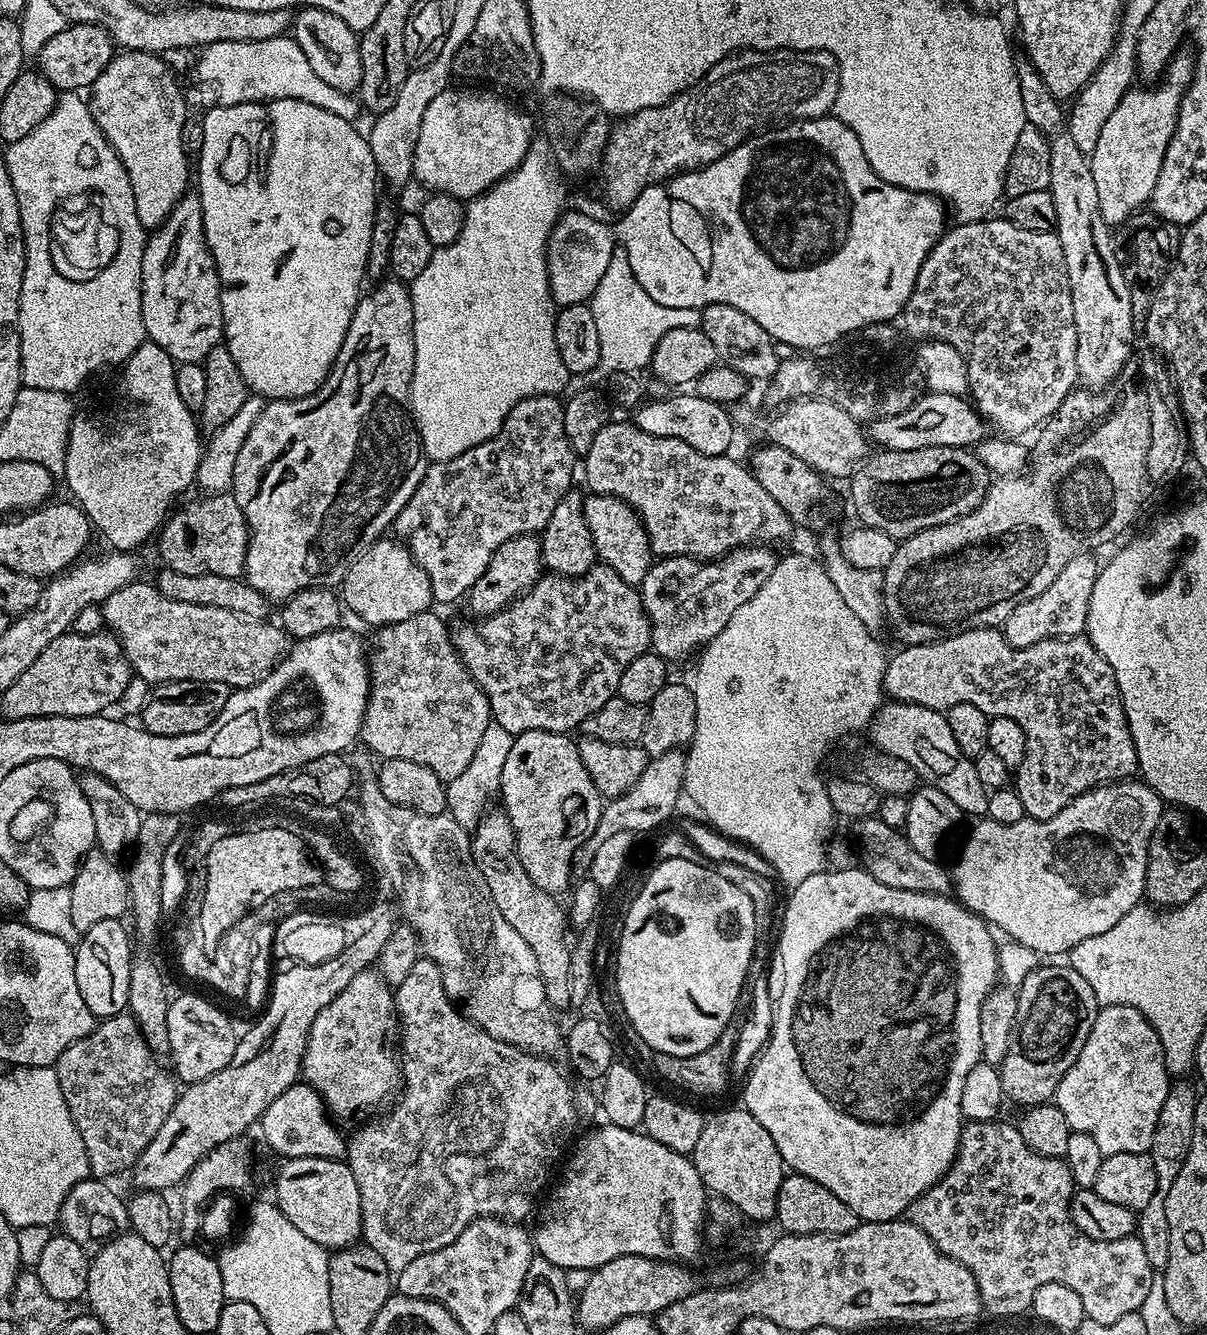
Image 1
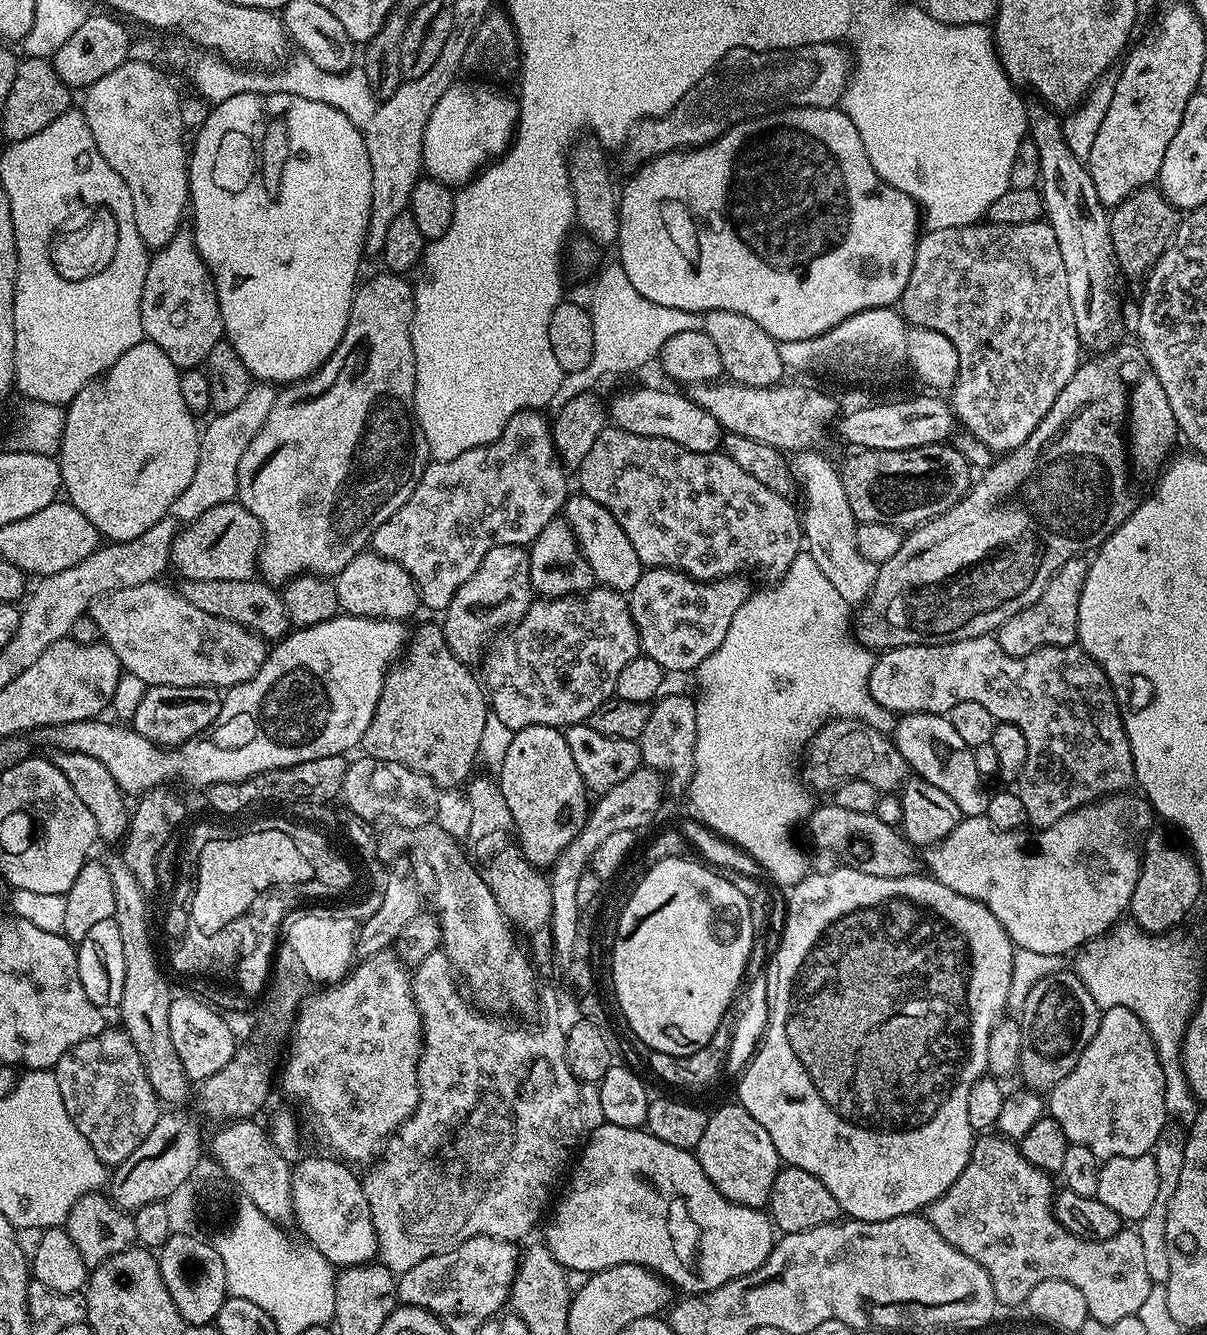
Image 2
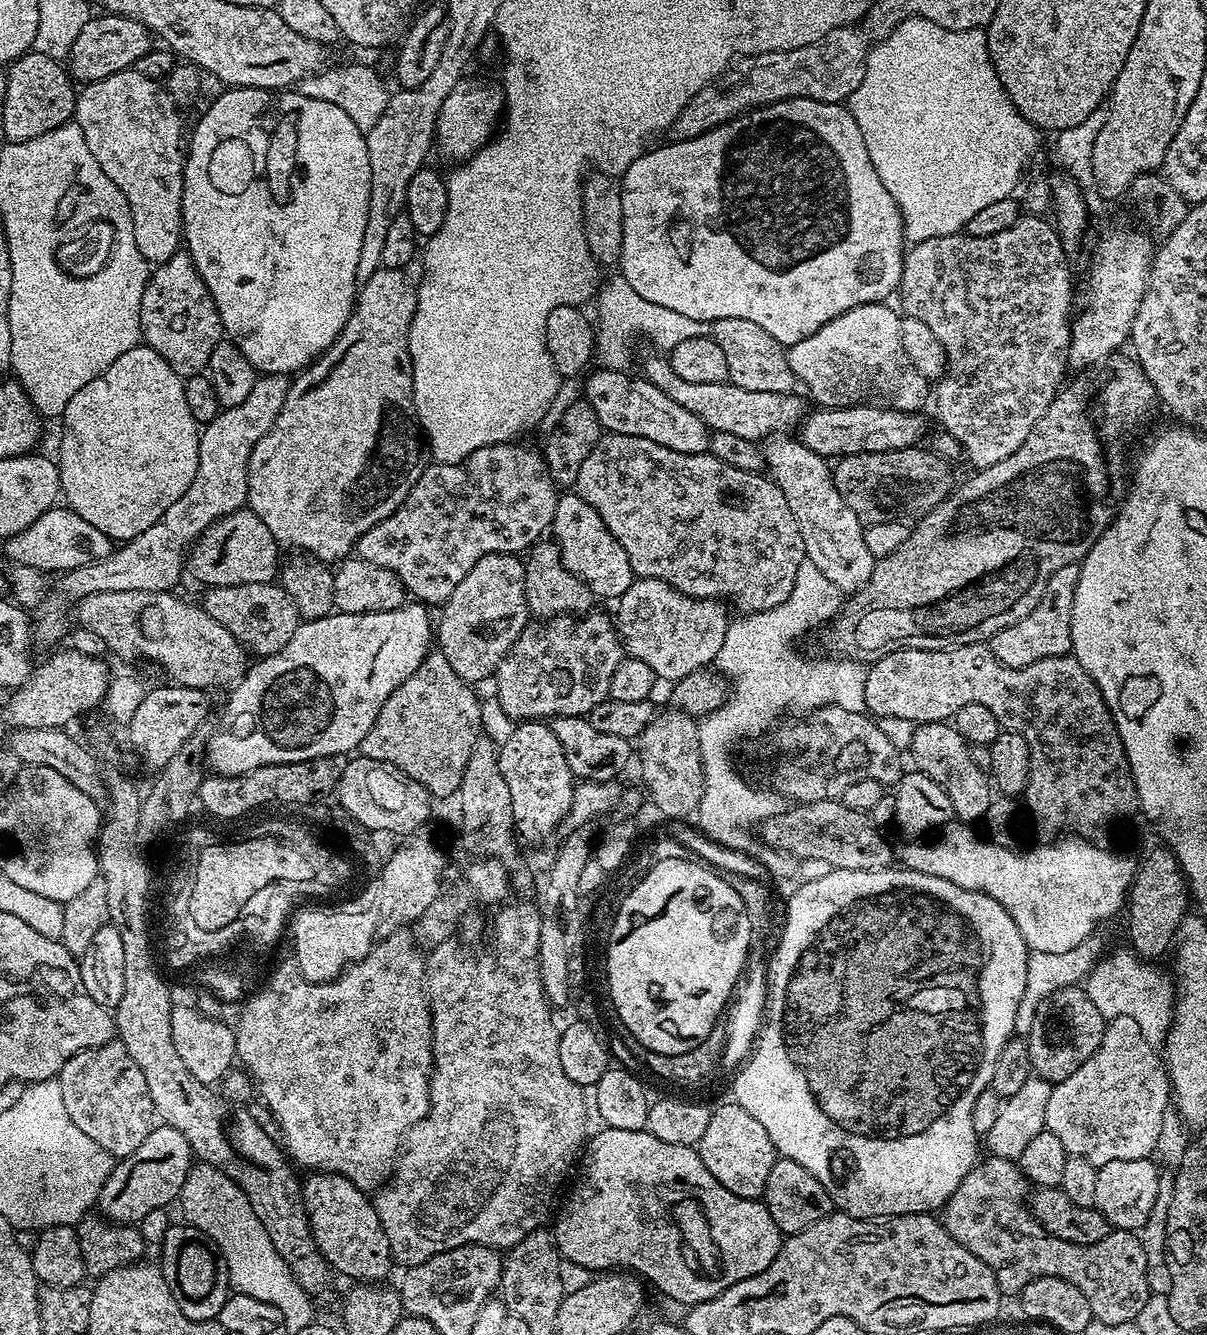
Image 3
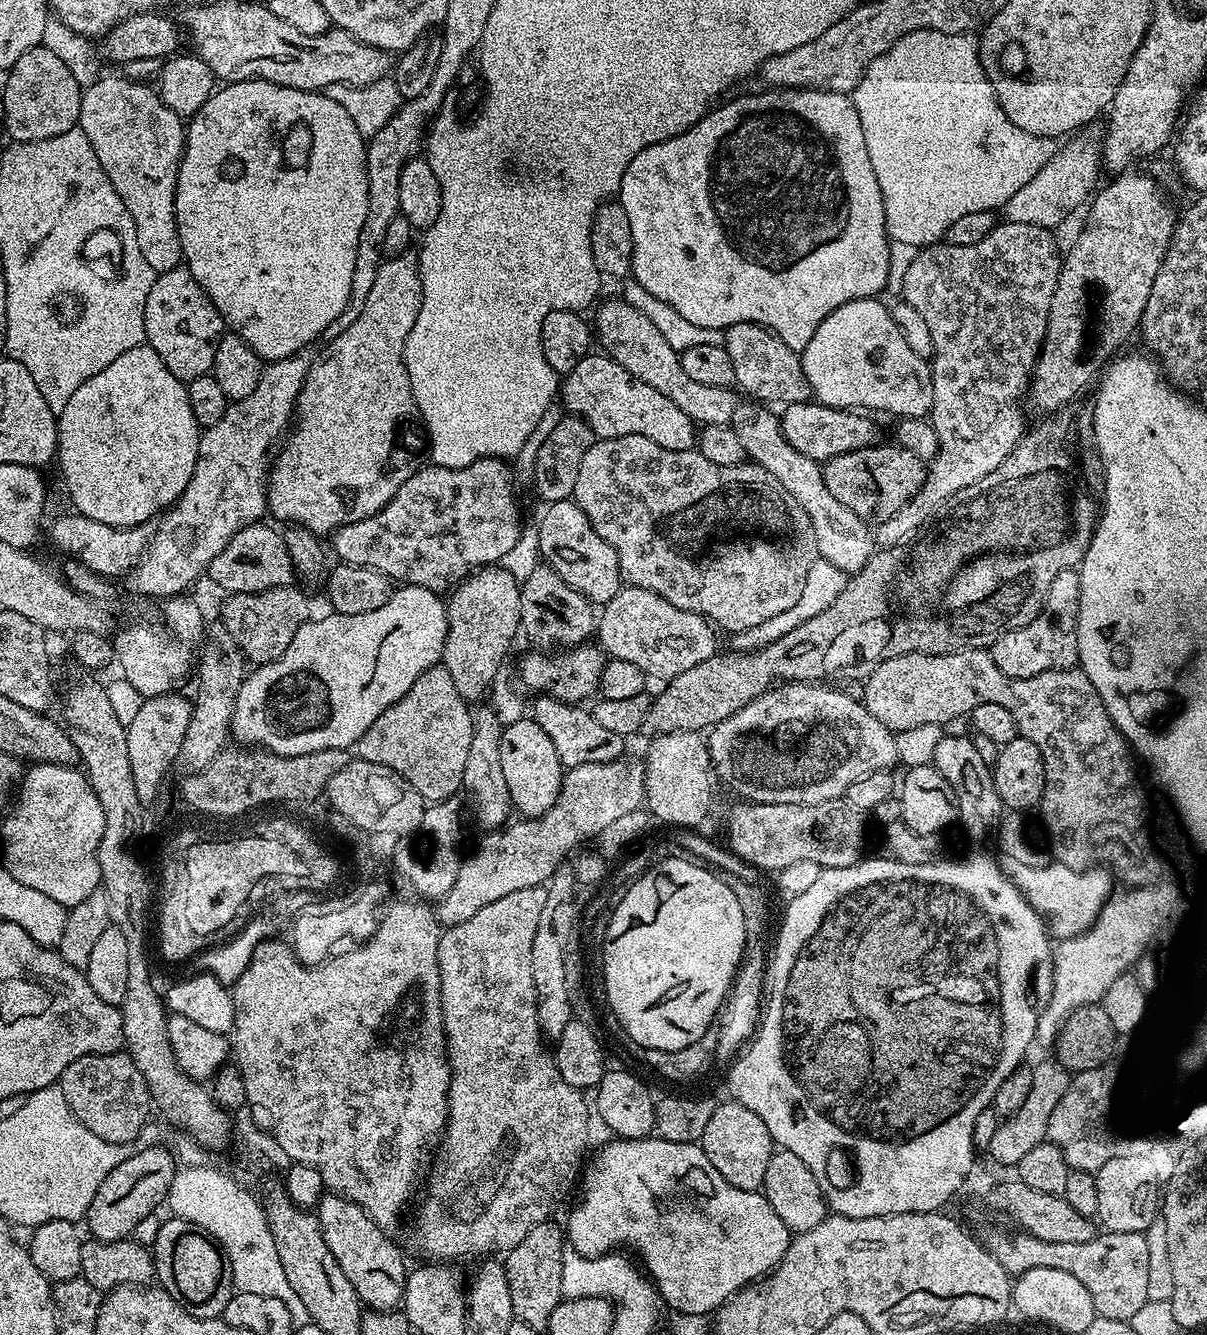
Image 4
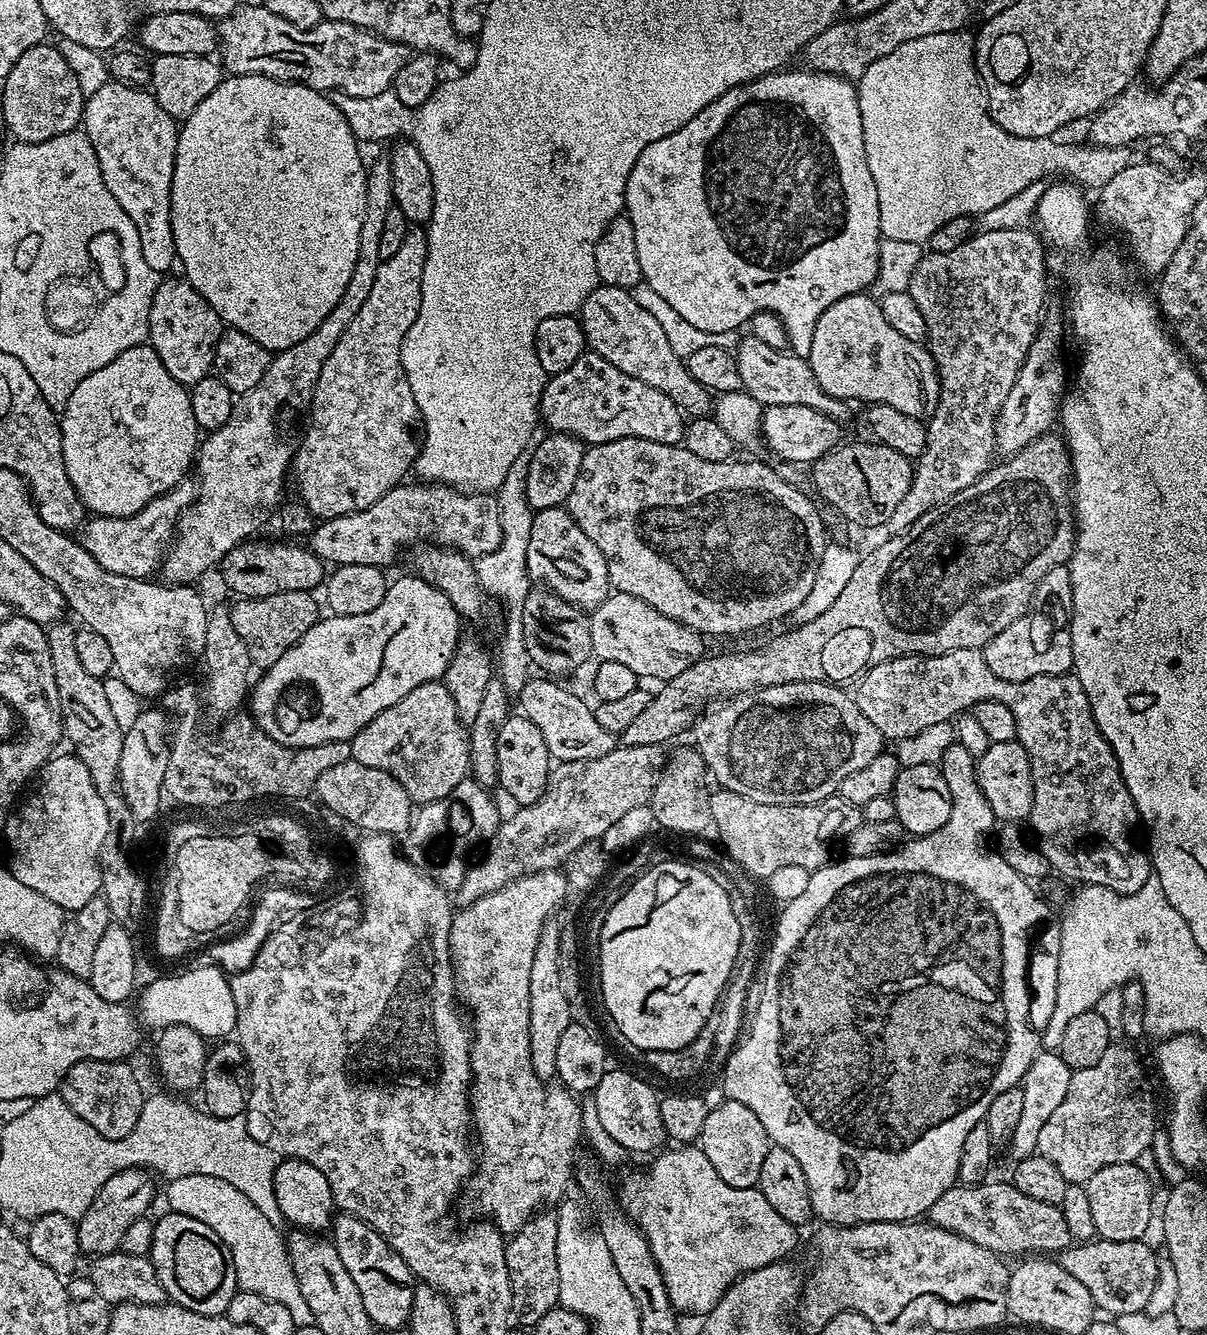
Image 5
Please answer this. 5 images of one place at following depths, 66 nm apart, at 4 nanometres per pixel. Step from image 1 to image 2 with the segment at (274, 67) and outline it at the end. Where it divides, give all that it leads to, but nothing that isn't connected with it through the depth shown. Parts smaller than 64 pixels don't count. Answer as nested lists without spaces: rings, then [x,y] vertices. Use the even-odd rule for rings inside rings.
[[[204,54],[201,55],[201,60],[198,61],[198,59],[191,65],[190,68],[190,75],[192,74],[192,84],[194,87],[196,87],[196,92],[200,96],[205,96],[206,99],[209,100],[209,105],[215,106],[220,104],[223,100],[226,98],[230,98],[234,94],[246,94],[247,92],[281,92],[282,94],[294,94],[298,100],[309,100],[310,102],[326,102],[329,106],[329,108],[336,109],[337,113],[339,115],[345,116],[346,118],[350,118],[350,122],[352,123],[353,129],[356,130],[363,130],[365,126],[370,122],[370,118],[375,114],[376,109],[378,107],[378,100],[377,97],[374,95],[372,88],[370,85],[368,85],[368,79],[366,78],[366,74],[364,70],[361,67],[353,66],[349,68],[349,70],[342,72],[340,74],[338,73],[325,73],[322,71],[314,62],[310,61],[309,58],[305,56],[297,56],[298,58],[291,57],[287,63],[285,63],[283,66],[275,69],[275,70],[253,70],[250,68],[242,68],[239,66],[233,66],[228,63],[228,61],[223,60],[222,57],[217,56],[215,54]]]

